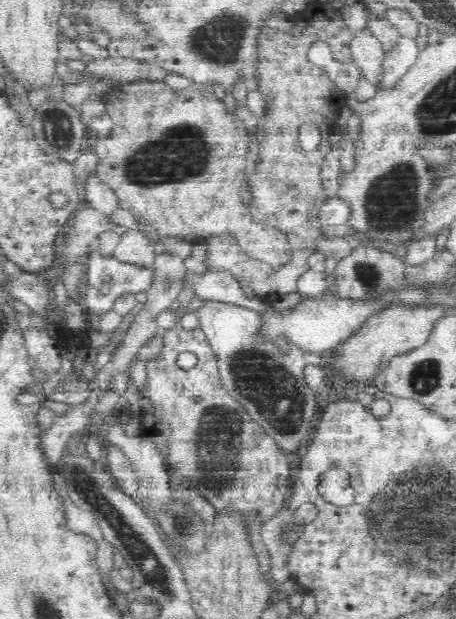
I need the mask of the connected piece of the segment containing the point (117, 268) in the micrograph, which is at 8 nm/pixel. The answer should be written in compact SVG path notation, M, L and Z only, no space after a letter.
M97 248L92 249L89 255L89 273L87 275L87 295L84 306L94 315L102 315L113 311L115 301L124 294L136 294L145 291L150 285L152 269L138 268L132 264L120 262L114 258L102 258Z

